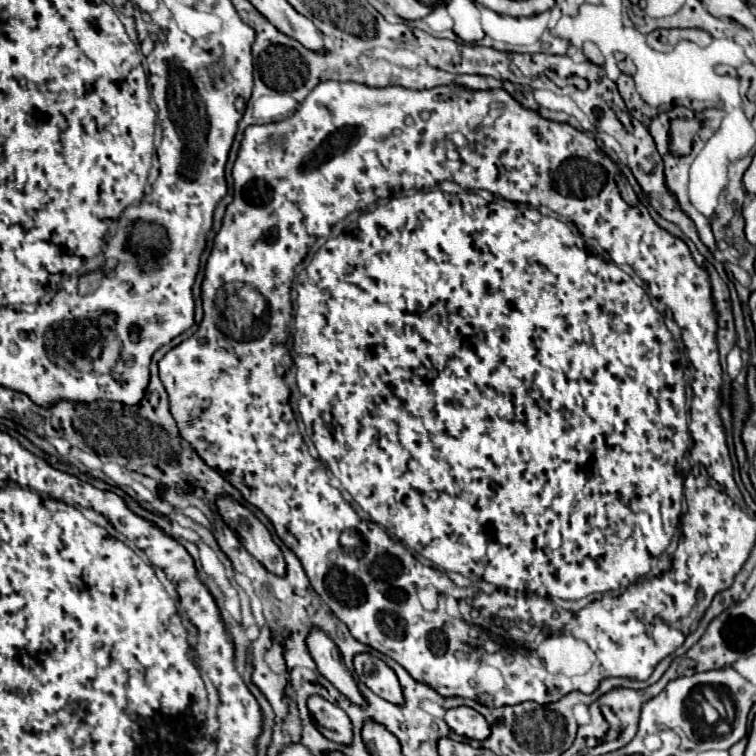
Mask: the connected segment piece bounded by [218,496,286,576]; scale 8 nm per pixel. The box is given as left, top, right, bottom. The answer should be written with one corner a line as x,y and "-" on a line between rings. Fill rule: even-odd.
224,496
218,500
218,510
222,520
238,534
244,548
260,562
268,572
276,576
286,574
286,560
282,560
282,550
274,544
268,528
242,504

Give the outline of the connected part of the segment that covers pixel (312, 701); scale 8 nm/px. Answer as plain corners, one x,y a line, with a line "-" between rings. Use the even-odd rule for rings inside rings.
310,696
308,698
308,710
312,714
312,722
316,728
332,742
336,744
350,744
352,740
352,724
346,712
332,702
320,698
320,696

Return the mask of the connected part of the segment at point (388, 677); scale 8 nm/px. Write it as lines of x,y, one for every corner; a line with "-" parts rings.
358,654
354,658
354,668
360,680
378,696
384,700
390,700
392,704
402,704
402,686
394,674
392,668
388,668
380,658
372,654

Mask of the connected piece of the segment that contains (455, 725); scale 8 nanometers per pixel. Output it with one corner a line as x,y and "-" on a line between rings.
462,706
462,708
446,710
444,720
456,734
468,740
486,740
490,736
490,726
486,724
484,716
472,708

